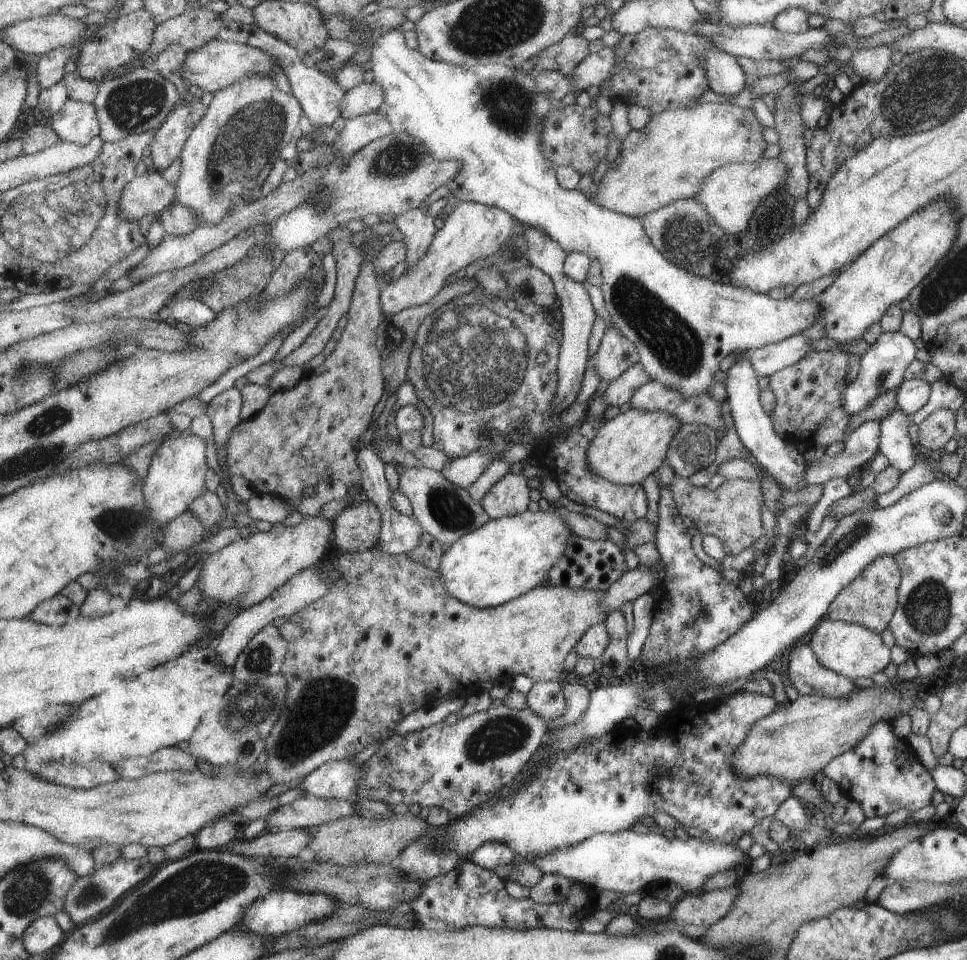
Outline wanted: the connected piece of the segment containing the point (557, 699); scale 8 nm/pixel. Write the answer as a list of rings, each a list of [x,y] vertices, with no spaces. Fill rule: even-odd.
[[[535,681],[525,695],[526,706],[547,723],[560,720],[566,707],[560,687],[560,682]]]

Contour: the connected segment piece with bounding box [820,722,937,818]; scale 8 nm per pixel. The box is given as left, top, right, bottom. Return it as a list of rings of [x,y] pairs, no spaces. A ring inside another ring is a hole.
[[[885,722],[873,724],[871,730],[867,732],[867,736],[863,736],[863,740],[859,740],[855,747],[849,748],[849,751],[835,759],[831,759],[820,773],[820,778],[831,778],[840,787],[840,792],[843,795],[857,802],[865,818],[885,817],[889,812],[893,812],[898,808],[905,808],[909,813],[912,813],[934,802],[935,800],[932,800],[932,798],[935,798],[935,792],[937,792],[934,778],[919,762],[911,745],[909,745],[909,741],[906,738],[895,738],[893,732],[891,732],[891,726],[885,724]]]

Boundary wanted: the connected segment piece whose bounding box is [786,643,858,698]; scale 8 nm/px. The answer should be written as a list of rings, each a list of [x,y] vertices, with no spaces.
[[[797,643],[788,653],[787,679],[799,695],[837,698],[857,690],[853,680],[819,664],[809,644]]]

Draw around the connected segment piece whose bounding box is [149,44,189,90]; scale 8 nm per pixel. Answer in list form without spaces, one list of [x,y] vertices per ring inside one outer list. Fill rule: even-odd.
[[[173,44],[159,55],[149,68],[159,72],[167,80],[171,80],[179,90],[184,90],[187,83],[181,74],[183,74],[183,64],[187,58],[189,58],[187,50],[181,47],[181,44]]]

